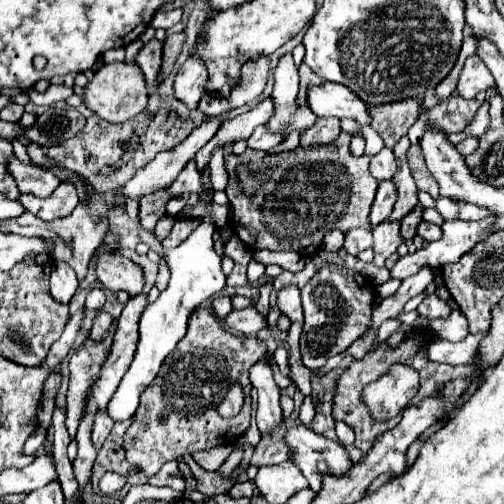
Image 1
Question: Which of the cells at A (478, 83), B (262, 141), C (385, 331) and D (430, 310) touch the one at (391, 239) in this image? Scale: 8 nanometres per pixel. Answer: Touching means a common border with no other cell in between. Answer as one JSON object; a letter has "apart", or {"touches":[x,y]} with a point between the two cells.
{"A":"apart","B":"apart","C":"apart","D":"apart"}

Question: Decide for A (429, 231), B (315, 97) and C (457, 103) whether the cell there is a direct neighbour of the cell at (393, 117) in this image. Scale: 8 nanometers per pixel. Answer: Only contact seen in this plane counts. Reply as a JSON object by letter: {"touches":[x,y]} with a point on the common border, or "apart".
{"A":"apart","B":{"touches":[369,115]},"C":{"touches":[414,122]}}

